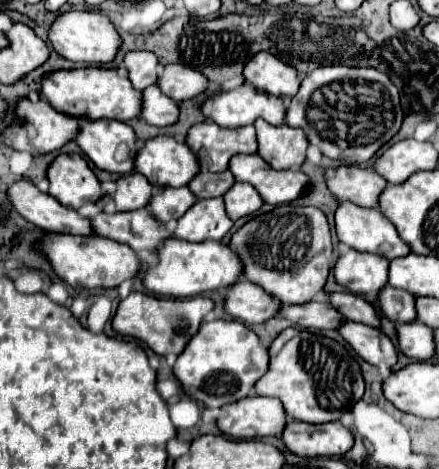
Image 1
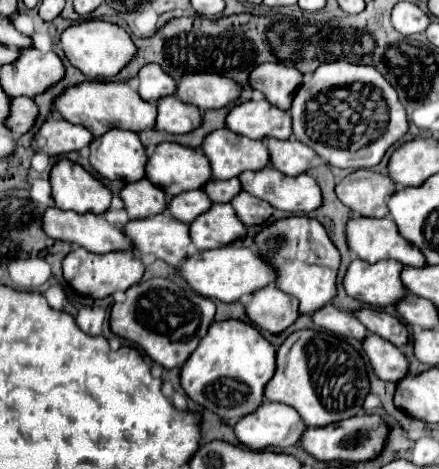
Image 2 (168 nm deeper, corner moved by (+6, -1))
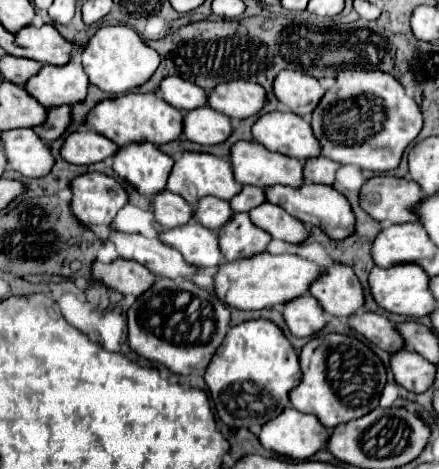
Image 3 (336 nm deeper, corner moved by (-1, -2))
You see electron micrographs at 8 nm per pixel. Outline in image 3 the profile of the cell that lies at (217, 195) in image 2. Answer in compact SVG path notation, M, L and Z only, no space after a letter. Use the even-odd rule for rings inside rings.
M249 184L243 186L243 190L229 200L229 204L231 204L231 208L235 208L235 212L249 212L251 208L255 208L263 202L265 202L263 190L261 188L251 188Z

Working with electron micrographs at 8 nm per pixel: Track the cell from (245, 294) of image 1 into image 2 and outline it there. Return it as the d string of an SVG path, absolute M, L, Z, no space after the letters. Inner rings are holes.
M264 287L246 303L248 319L270 333L282 333L300 317L298 301L278 287Z

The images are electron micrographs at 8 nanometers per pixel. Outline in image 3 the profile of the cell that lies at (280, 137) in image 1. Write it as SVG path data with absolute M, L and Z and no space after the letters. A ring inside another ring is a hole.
M317 156L315 160L303 162L303 178L305 182L317 182L317 184L333 184L335 182L335 170L339 168L337 162Z

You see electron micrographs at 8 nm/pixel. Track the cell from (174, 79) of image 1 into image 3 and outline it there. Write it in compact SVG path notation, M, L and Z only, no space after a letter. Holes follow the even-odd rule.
M231 80L217 84L207 94L207 104L229 116L229 118L247 118L261 110L265 102L265 90L259 84L247 80Z

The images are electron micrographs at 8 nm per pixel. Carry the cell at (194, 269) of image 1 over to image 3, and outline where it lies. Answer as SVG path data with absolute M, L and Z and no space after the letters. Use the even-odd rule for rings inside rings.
M272 239L266 251L249 258L223 262L219 266L217 274L213 276L213 288L219 300L239 310L261 310L301 296L303 292L307 292L307 288L319 276L319 272L323 272L323 268L315 262L290 252L284 241Z

